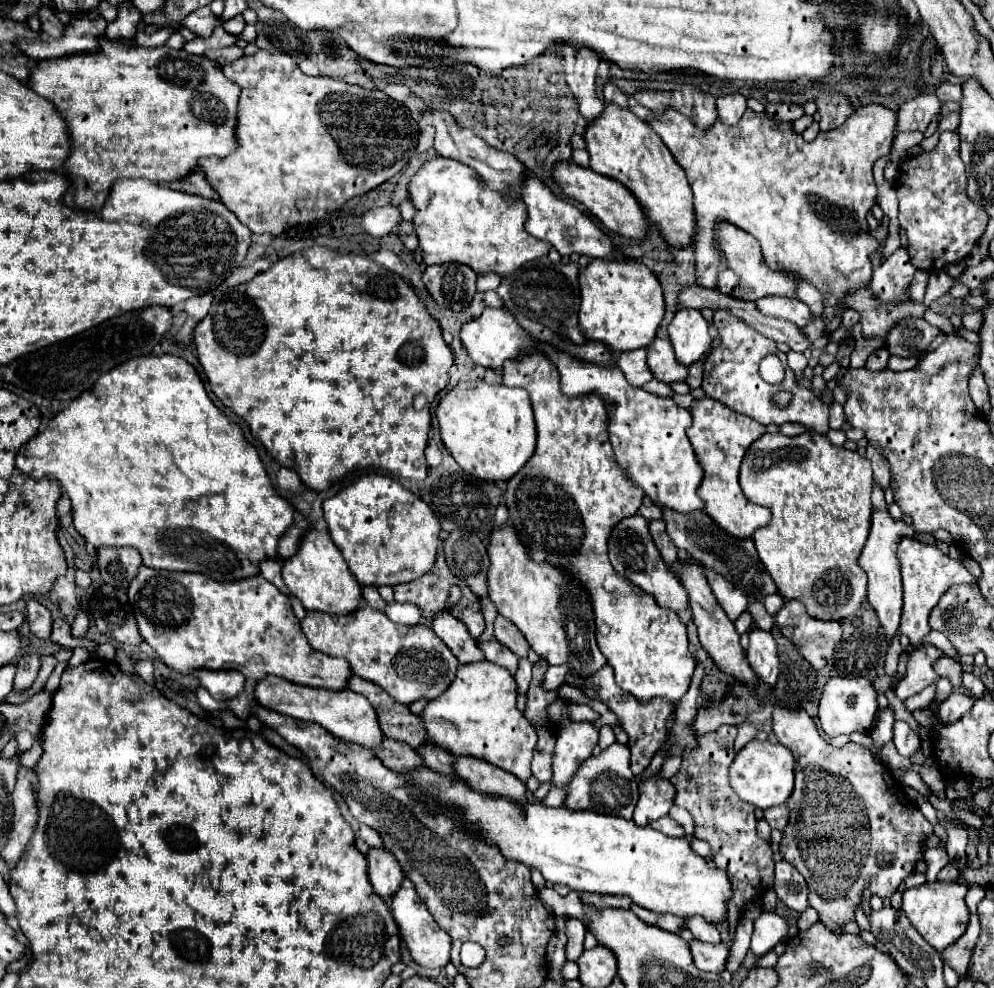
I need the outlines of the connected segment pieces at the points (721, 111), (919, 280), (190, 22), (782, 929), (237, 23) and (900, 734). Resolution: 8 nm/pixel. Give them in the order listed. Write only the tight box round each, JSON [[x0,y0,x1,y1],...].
[[716,94,746,124],[908,269,929,302],[182,6,216,36],[752,912,790,958],[222,14,246,36],[892,720,920,756]]

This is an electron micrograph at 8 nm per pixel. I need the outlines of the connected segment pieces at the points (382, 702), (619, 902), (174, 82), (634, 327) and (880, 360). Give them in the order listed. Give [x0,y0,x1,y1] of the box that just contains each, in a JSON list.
[[348,676,428,748],[582,894,632,910],[28,38,240,212],[580,260,666,352],[866,348,890,370]]

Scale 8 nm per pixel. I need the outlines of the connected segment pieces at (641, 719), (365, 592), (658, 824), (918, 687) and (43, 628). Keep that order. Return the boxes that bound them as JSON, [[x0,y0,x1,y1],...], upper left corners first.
[[582,664,674,774],[362,586,386,610],[650,816,684,838],[896,646,942,700],[26,600,52,640]]

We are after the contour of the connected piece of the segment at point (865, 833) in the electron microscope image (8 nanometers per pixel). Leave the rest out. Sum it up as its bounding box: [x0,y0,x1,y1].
[772,706,934,932]

